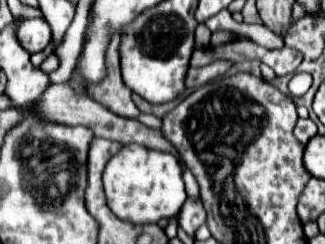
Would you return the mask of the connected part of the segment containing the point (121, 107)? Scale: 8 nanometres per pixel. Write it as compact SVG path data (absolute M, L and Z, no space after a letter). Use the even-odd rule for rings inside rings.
M113 36L107 52L107 78L101 82L101 86L91 86L87 94L95 98L99 104L103 104L107 110L125 116L125 118L137 118L139 110L131 100L131 90L121 80L121 66L119 66L119 42L121 38Z

